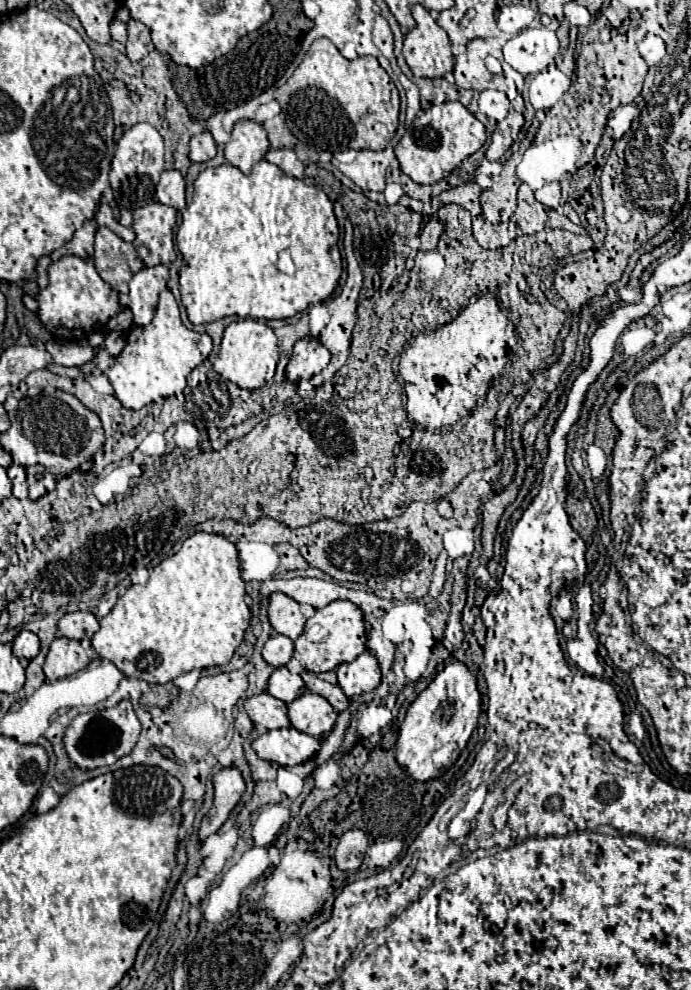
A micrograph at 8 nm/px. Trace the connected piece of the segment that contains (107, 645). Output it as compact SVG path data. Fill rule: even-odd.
M199 531L185 539L181 549L161 561L150 571L145 585L131 585L107 617L99 621L99 631L93 635L93 649L107 661L115 663L127 677L147 683L169 683L181 673L201 667L223 665L233 657L233 651L244 640L250 625L251 612L245 603L245 581L241 577L237 547L225 535Z

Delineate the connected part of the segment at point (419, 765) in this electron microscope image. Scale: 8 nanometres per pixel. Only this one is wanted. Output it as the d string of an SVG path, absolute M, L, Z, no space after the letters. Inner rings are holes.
M455 661L449 663L429 685L425 691L417 695L417 699L409 705L405 721L399 729L399 737L395 743L395 759L405 769L405 773L413 781L431 781L437 777L431 755L441 749L445 743L467 745L473 729L477 727L477 719L481 713L481 695L475 683L475 677L469 669Z

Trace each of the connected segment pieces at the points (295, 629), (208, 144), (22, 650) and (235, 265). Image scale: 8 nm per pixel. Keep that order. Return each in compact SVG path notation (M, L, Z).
M273 593L269 599L269 621L277 633L295 641L303 633L307 619L299 611L299 603L295 599L283 593Z
M203 131L191 139L191 153L189 153L191 161L203 163L203 161L213 159L215 153L217 153L217 147L215 147L215 141L209 131Z
M21 631L13 641L13 653L19 659L31 661L39 653L39 637L33 631Z
M259 161L249 177L229 163L203 169L195 179L193 201L177 229L177 245L183 255L181 303L193 325L207 325L229 315L251 319L295 317L309 305L331 297L343 273L333 203L319 187L287 177L269 161Z

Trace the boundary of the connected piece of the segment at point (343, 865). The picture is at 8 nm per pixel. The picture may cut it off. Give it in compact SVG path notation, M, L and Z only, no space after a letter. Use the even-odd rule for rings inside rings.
M351 829L347 831L337 849L335 849L335 865L337 869L341 871L355 871L359 869L363 857L365 857L365 851L369 847L369 841L367 841L367 835L359 829Z

